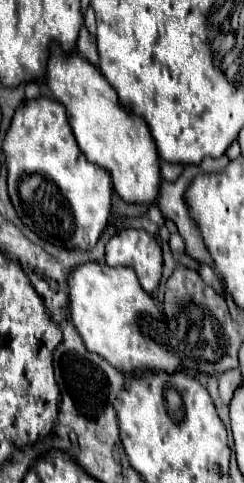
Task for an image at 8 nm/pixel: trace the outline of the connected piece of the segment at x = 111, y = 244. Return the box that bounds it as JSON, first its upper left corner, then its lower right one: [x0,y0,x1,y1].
[106,229,162,293]

